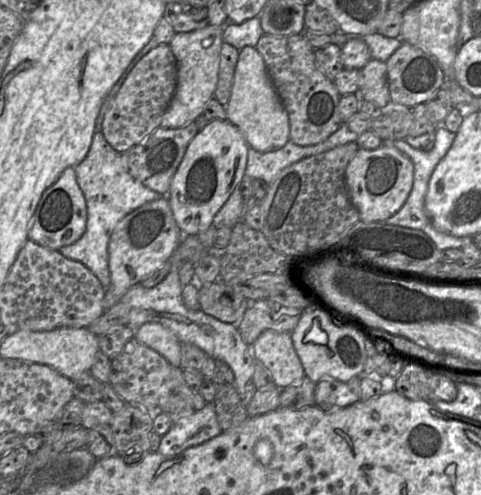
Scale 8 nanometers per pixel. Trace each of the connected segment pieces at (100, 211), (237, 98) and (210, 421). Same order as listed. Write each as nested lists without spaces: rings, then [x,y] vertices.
[[[95,131],[86,157],[74,169],[86,200],[86,230],[80,239],[62,247],[59,252],[66,258],[85,265],[106,290],[111,283],[108,243],[113,230],[126,215],[148,202],[160,199],[163,195],[146,187],[130,174],[122,153],[116,151],[100,131]]]
[[[245,46],[239,50],[232,92],[225,108],[227,120],[242,132],[249,147],[259,152],[278,150],[290,140],[288,113],[256,47]]]
[[[206,403],[201,410],[173,423],[170,430],[161,437],[156,453],[164,457],[176,457],[221,433],[215,408],[212,403]]]

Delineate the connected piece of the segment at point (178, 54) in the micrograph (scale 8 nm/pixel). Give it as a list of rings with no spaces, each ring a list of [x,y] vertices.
[[[207,25],[190,32],[176,32],[169,46],[178,64],[177,86],[173,98],[162,116],[164,128],[179,128],[203,114],[206,103],[214,97],[218,81],[220,50],[224,25]]]

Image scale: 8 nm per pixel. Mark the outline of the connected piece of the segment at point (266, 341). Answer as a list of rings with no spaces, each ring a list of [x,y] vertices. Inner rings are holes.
[[[266,330],[251,347],[256,361],[270,372],[273,383],[280,390],[305,377],[290,333]]]

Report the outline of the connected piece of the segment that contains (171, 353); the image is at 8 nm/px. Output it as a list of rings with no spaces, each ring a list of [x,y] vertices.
[[[160,323],[143,324],[135,333],[135,339],[162,355],[173,367],[180,367],[182,343]]]

